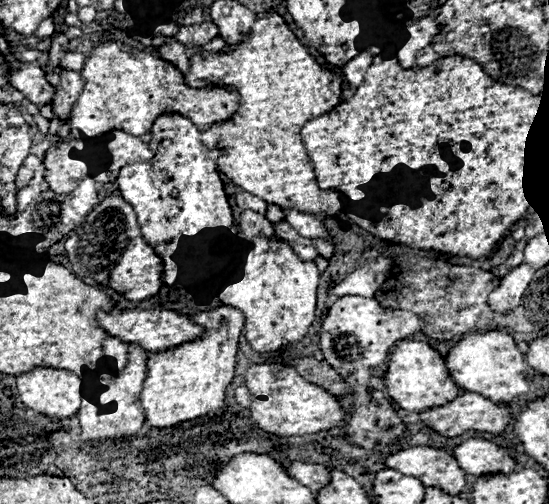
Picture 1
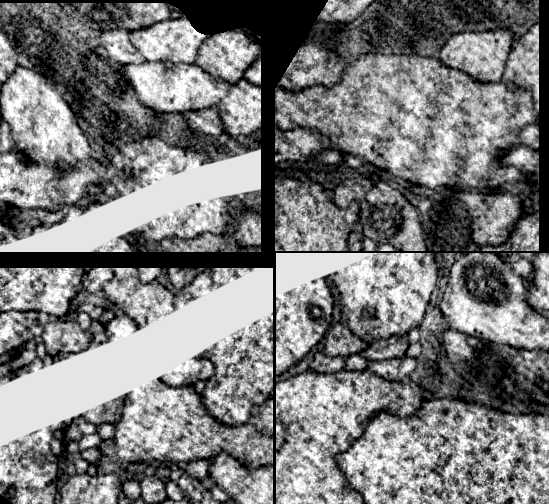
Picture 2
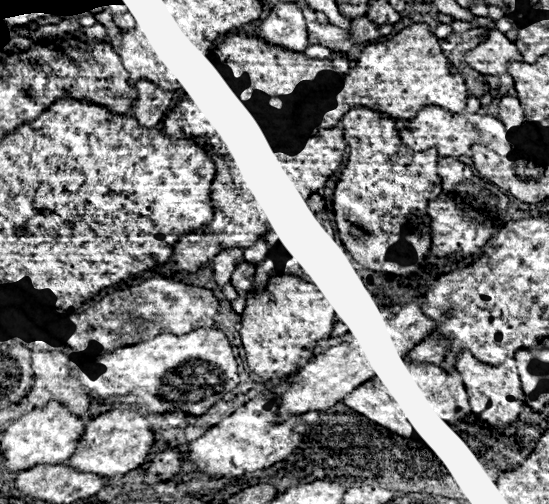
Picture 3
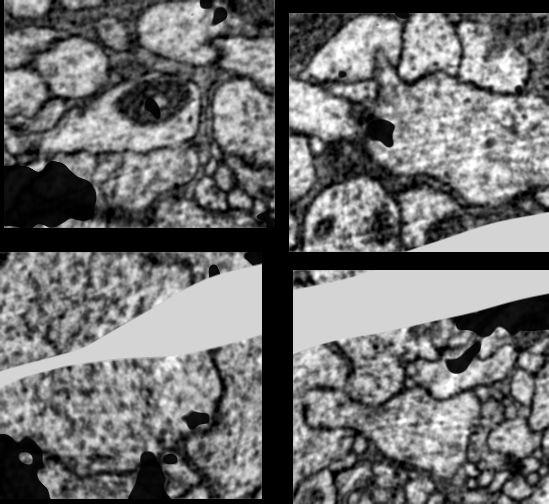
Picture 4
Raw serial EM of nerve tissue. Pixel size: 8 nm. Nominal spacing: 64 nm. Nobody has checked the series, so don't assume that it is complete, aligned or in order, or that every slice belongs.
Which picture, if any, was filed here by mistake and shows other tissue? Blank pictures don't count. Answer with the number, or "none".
none

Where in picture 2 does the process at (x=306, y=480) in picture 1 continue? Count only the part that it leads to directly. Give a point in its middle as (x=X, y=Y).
(x=206, y=121)

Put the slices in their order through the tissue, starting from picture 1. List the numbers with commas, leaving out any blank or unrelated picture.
1, 2, 3, 4

